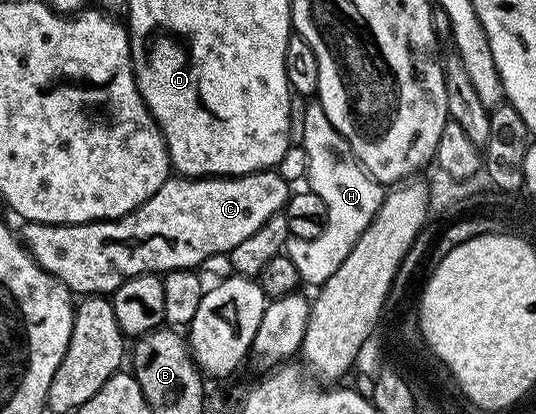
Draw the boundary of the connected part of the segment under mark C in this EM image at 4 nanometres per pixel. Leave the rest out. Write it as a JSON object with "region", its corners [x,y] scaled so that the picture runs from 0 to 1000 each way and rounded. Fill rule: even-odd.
{"region":[[[513,408],[479,411],[474,420],[442,420],[431,430],[315,425],[302,444],[302,454],[295,454],[295,464],[287,464],[287,473],[280,473],[280,483],[272,483],[257,505],[246,507],[235,522],[207,527],[201,536],[155,536],[153,541],[138,541],[136,546],[103,546],[101,541],[86,541],[84,536],[45,536],[41,546],[45,551],[45,565],[41,556],[41,582],[45,597],[63,618],[67,635],[108,676],[116,676],[116,686],[123,686],[123,696],[132,700],[136,713],[201,715],[235,676],[243,676],[259,662],[299,662],[315,652],[356,652],[360,647],[373,647],[373,640],[386,623],[396,623],[401,614],[431,616],[444,599],[444,589],[451,589],[451,580],[466,580],[466,570],[474,570],[474,560],[494,553],[506,539],[500,534],[513,517],[521,519],[528,510],[532,493],[537,488],[539,466],[541,442]]]}

